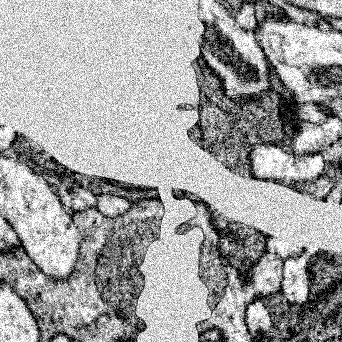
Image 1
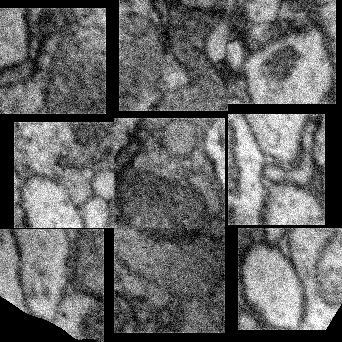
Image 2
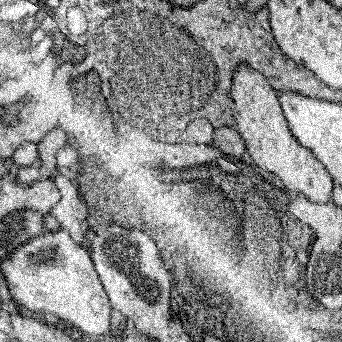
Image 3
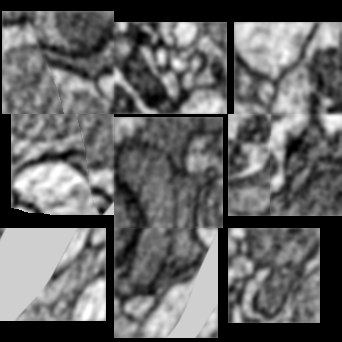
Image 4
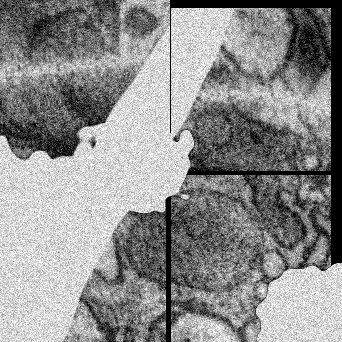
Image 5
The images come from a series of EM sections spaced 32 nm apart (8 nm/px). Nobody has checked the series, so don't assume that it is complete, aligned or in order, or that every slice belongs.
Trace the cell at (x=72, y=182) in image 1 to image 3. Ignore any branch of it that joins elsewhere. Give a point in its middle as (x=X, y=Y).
(x=225, y=138)

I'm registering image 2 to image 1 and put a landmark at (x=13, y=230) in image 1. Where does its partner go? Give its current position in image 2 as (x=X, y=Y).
(x=13, y=241)

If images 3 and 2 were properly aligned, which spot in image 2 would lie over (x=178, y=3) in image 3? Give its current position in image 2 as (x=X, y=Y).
(x=28, y=68)

